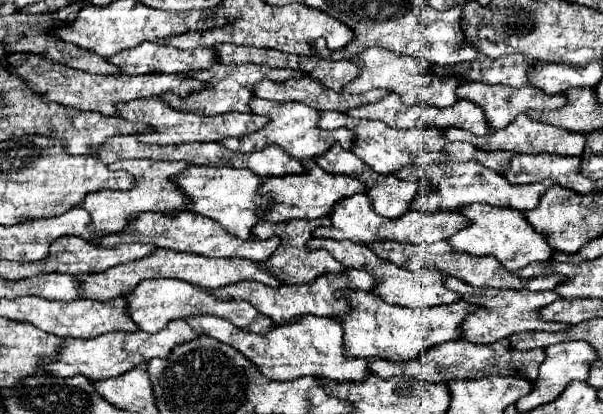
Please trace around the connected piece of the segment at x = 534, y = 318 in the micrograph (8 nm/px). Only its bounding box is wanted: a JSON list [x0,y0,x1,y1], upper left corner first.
[443,276,567,344]

